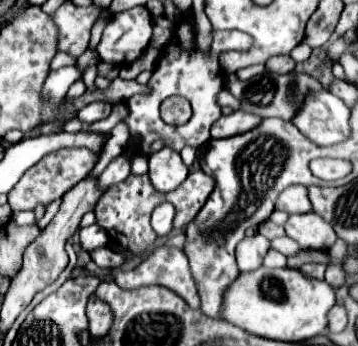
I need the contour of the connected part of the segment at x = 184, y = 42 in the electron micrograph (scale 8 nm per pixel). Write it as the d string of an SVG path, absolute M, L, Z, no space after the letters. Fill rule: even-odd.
M181 19L175 25L175 37L173 41L163 49L163 55L153 71L153 77L149 79L149 87L151 93L149 95L139 95L139 97L131 97L125 101L129 115L123 119L123 123L129 127L129 137L135 139L135 143L131 143L125 149L125 157L131 161L137 153L149 157L151 153L163 149L163 147L171 147L175 151L181 151L183 147L203 147L211 135L209 135L209 127L221 117L221 107L217 105L215 97L217 93L223 89L223 71L219 67L219 53L227 51L227 49L251 49L253 47L253 37L249 37L243 31L213 31L213 45L211 45L211 55L203 55L199 53L197 45L195 45L195 27L189 19ZM171 95L181 95L185 97L191 107L193 107L193 115L191 119L181 125L165 125L163 119L159 117L159 105L165 97Z

